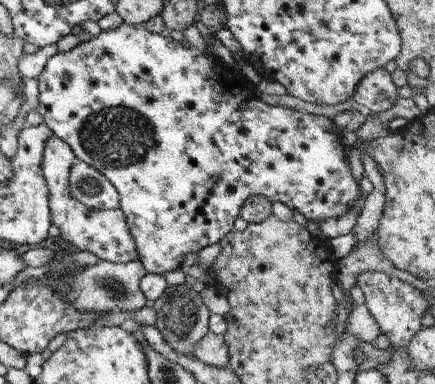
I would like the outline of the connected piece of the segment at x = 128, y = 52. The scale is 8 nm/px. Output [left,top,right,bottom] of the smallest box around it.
[36,22,361,273]

